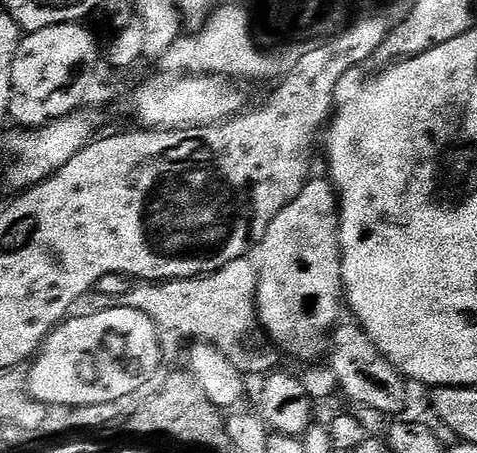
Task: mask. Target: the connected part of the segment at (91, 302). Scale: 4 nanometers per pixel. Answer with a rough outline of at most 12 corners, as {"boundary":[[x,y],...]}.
{"boundary":[[258,267],[87,294],[86,313],[137,308],[160,349],[213,344],[246,376],[280,351],[247,346]]}

